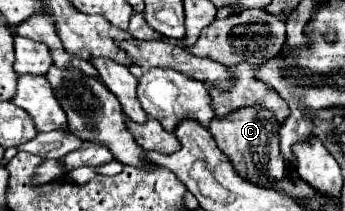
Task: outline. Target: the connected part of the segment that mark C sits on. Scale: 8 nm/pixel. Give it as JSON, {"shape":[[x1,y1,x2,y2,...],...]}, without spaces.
{"shape":[[243,106,243,110,233,110,223,118,215,116,209,122,209,132,231,158,235,172,257,186,267,186,269,180,279,180,285,174,285,162,279,150,279,128,281,124,275,122,271,110,263,110,261,106]]}

